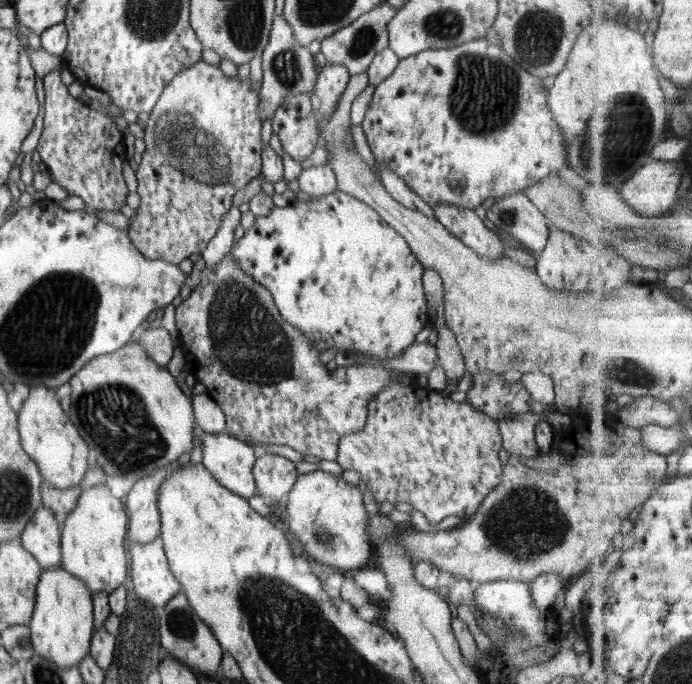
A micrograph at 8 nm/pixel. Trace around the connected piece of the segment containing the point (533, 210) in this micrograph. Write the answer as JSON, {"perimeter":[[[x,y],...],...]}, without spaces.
{"perimeter":[[[522,192],[506,196],[487,212],[487,218],[514,236],[536,254],[544,250],[548,242],[548,226],[542,212]]]}

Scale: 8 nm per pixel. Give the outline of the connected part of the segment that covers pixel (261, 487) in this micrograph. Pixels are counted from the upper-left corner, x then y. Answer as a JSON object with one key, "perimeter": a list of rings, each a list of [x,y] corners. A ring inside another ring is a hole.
{"perimeter":[[[267,452],[255,460],[253,476],[257,494],[270,496],[278,502],[292,490],[299,474],[294,462]]]}

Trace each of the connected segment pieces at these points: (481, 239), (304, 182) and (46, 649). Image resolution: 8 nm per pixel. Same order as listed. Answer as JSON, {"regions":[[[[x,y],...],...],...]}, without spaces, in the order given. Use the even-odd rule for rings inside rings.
{"regions":[[[[437,204],[433,207],[436,220],[440,221],[449,231],[472,248],[480,258],[498,260],[504,257],[506,247],[501,239],[488,229],[472,209],[456,207],[452,204]]],[[[328,164],[303,168],[297,180],[300,190],[312,198],[324,197],[337,190],[336,175]]],[[[61,566],[44,569],[36,586],[35,605],[29,622],[31,642],[36,654],[61,668],[72,668],[89,654],[94,626],[93,595],[74,574]]]]}

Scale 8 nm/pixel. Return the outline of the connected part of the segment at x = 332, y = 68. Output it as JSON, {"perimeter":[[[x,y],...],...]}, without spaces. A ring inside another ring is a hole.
{"perimeter":[[[329,64],[322,68],[311,93],[315,99],[315,111],[318,120],[328,118],[338,108],[338,98],[346,90],[350,73],[341,65]]]}

